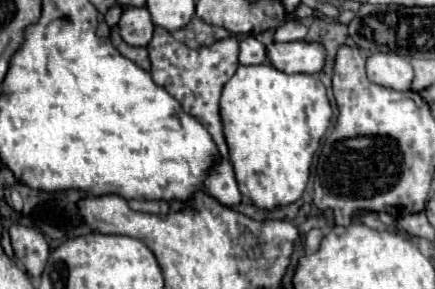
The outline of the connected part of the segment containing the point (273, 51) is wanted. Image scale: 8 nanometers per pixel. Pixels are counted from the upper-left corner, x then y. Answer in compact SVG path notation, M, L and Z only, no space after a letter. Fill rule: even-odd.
M291 41L267 47L269 61L285 73L319 73L325 65L327 51L321 43Z

